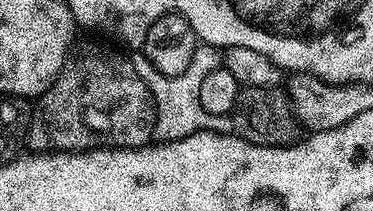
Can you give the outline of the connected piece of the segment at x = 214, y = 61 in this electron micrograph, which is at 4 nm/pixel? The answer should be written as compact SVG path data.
M201 44L196 47L186 74L179 77L165 77L163 73L157 75L157 81L150 88L155 106L154 137L158 141L183 139L198 130L217 130L219 134L232 131L232 119L228 115L215 118L212 113L203 109L199 100L199 76L205 77L209 72L220 69L221 63L222 55L216 47Z

